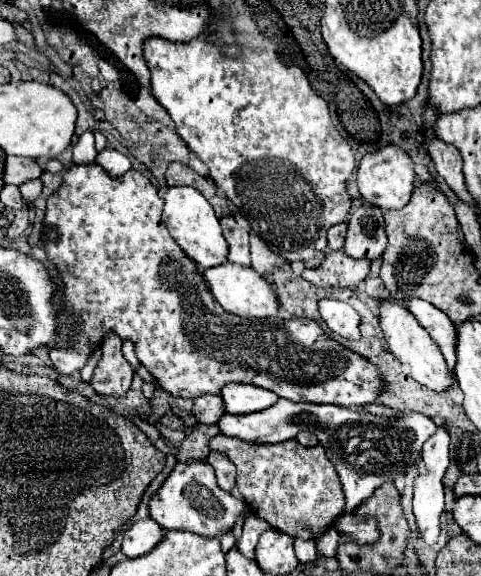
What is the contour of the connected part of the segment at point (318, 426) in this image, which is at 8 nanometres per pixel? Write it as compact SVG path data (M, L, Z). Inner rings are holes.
M279 398L269 410L261 410L257 414L233 416L225 414L219 422L221 434L243 438L249 442L285 442L295 438L301 430L313 432L321 446L325 446L331 464L335 466L343 490L345 490L345 512L355 510L361 502L373 496L377 488L383 484L391 484L397 474L413 468L417 460L409 460L409 452L421 452L425 440L437 430L431 418L419 412L405 412L397 418L375 416L369 412L361 412L357 408L341 408L332 404L315 404L307 402L291 402Z

